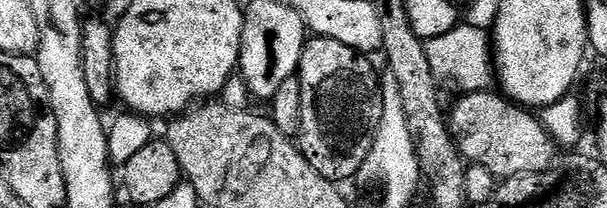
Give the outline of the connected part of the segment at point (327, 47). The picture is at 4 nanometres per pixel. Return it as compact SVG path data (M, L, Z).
M319 37L309 38L305 42L300 58L298 78L302 85L302 125L298 146L306 161L310 161L310 165L318 169L322 177L337 185L343 184L343 179L355 180L364 158L374 145L375 133L382 118L381 80L372 68L372 62L369 56L350 49L350 45L342 45L342 41Z

